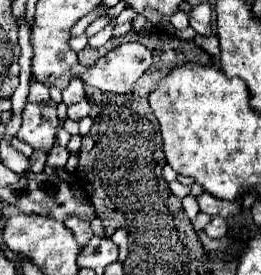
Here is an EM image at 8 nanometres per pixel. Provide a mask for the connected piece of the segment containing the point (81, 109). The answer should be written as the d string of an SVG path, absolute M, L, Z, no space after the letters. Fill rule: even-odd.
M80 100L80 102L76 102L76 104L72 104L72 106L68 106L68 118L70 120L80 120L80 118L84 118L84 116L88 116L88 112L90 112L90 100Z

